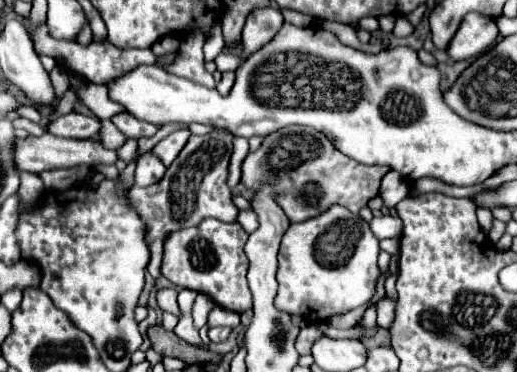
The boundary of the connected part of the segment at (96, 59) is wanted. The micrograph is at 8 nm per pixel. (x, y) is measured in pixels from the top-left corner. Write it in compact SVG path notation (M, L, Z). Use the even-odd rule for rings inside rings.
M46 24L40 26L36 32L34 32L34 48L36 52L42 52L42 54L48 54L48 56L54 56L56 62L66 68L66 70L72 70L72 72L78 72L80 76L84 76L88 82L94 82L94 84L106 84L108 80L114 80L116 76L122 76L122 72L130 72L132 68L140 66L140 64L156 64L156 56L150 48L130 48L130 50L120 50L112 44L102 42L102 44L88 44L88 46L82 46L78 42L64 42L64 40L54 40L50 38L48 34L48 28Z

